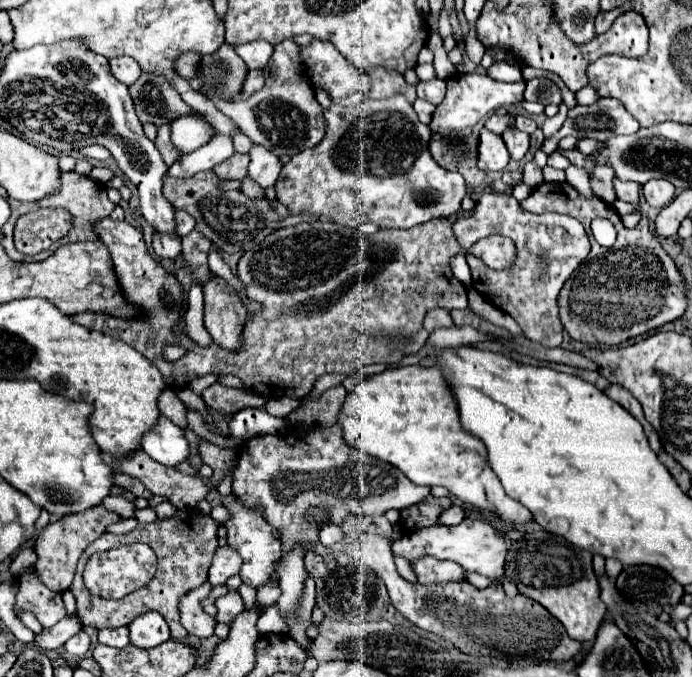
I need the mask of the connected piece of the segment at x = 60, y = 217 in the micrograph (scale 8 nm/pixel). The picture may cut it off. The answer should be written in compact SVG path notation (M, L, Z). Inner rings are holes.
M39 209L33 213L27 213L17 221L15 229L15 245L25 255L35 255L51 245L51 241L57 241L67 231L67 213L61 213L61 209Z

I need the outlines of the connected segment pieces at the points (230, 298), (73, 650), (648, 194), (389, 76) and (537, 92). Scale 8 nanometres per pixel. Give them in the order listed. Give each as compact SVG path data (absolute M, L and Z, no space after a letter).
M213 277L205 287L205 329L213 341L227 349L241 349L241 333L245 327L245 305L221 277Z
M79 631L77 635L73 635L67 643L65 643L65 651L73 657L85 657L89 651L89 635L85 631Z
M653 179L643 185L643 195L649 207L663 209L675 199L675 187L665 179Z
M373 69L367 75L373 81L373 89L369 91L369 99L385 99L385 97L391 97L395 93L407 91L407 83L405 83L403 75L389 73L385 69Z
M539 77L539 79L527 81L525 99L527 101L539 101L543 105L549 105L549 103L559 105L561 103L561 93L559 93L559 89L553 81L549 81L545 77Z

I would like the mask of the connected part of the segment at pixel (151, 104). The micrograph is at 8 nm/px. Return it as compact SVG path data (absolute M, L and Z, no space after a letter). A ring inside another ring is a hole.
M141 73L141 77L129 87L129 93L135 101L137 117L157 127L171 123L181 115L193 113L193 109L179 97L173 85L169 85L165 77L157 77L153 73Z

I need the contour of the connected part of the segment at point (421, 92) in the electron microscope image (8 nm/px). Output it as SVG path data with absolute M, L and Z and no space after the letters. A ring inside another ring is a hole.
M441 79L419 81L417 83L417 97L423 101L429 101L433 105L439 105L445 97L445 81L441 81Z

